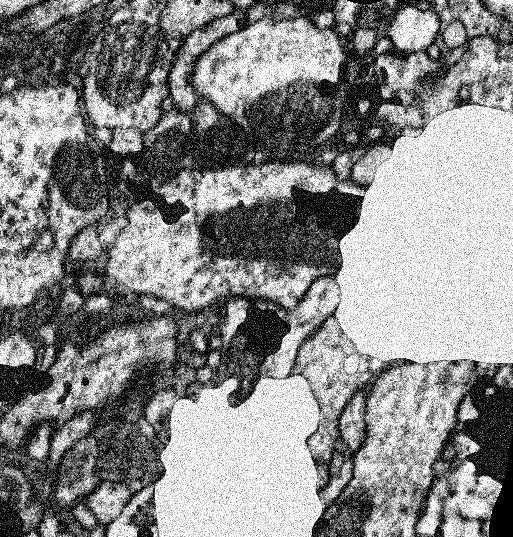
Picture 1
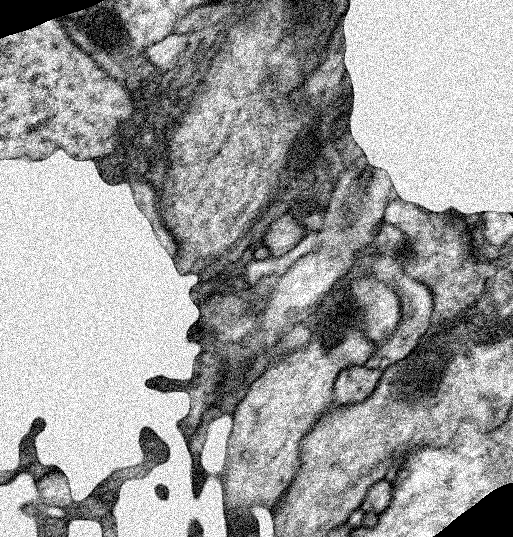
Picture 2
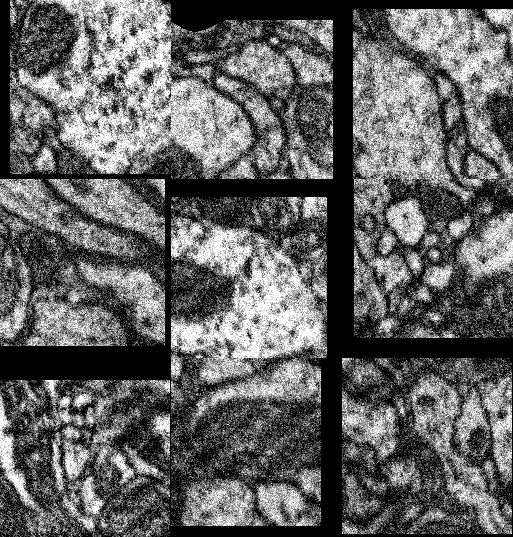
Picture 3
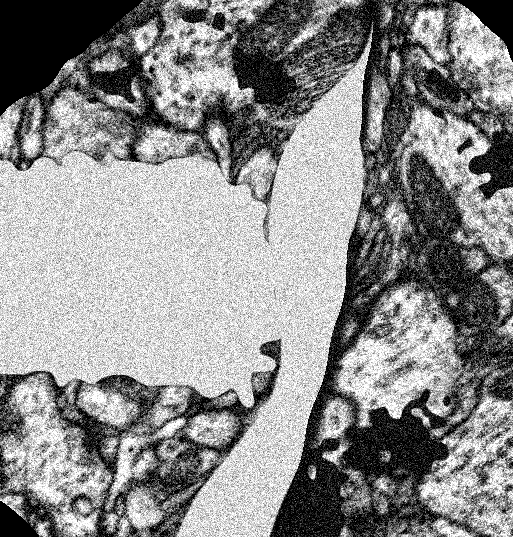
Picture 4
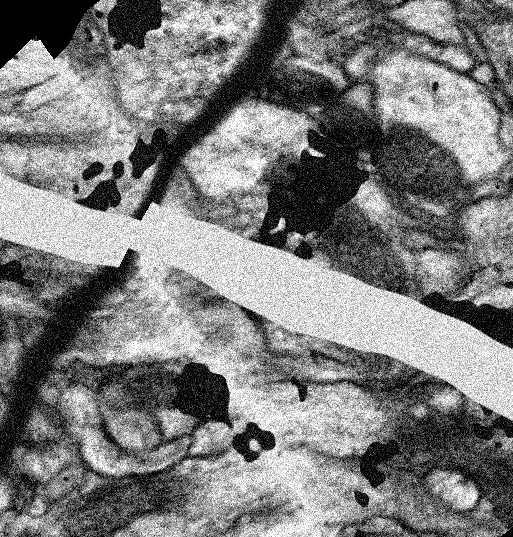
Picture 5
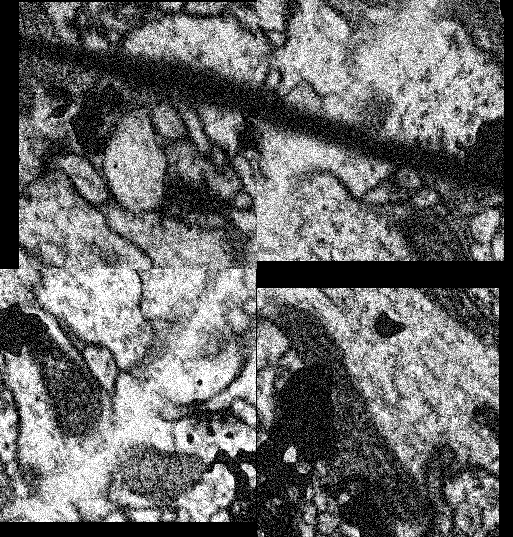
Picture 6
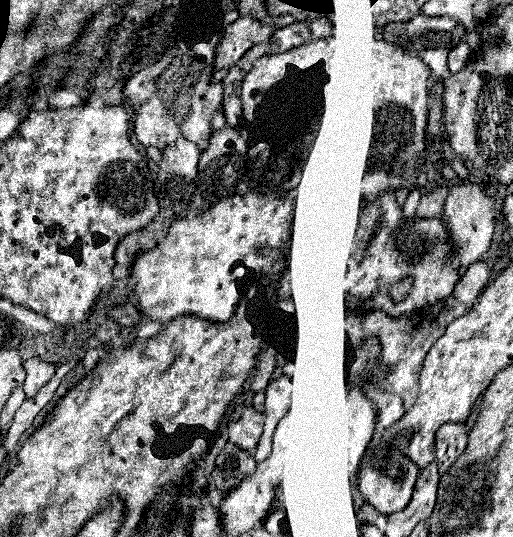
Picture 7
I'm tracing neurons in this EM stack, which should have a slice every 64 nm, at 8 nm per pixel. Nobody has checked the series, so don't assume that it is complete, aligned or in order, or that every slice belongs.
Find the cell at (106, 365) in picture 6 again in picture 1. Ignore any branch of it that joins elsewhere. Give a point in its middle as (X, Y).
(351, 420)

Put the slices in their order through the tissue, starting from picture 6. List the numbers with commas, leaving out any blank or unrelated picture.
6, 4, 7, 2, 5, 1, 3

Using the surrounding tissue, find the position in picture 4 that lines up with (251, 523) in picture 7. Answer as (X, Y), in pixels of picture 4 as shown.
(126, 479)

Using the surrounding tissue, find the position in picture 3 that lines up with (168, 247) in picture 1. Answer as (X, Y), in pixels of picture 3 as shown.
(272, 308)

